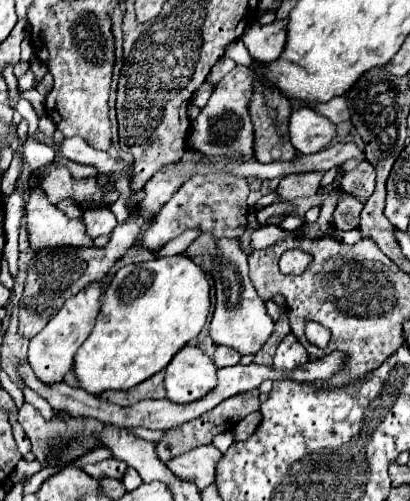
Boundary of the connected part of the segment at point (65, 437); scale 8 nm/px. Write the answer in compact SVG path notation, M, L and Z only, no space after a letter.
M24 404L18 412L18 422L20 426L24 428L28 440L32 442L32 454L34 458L42 464L42 466L70 466L74 460L82 458L86 452L98 448L96 442L92 440L92 432L100 432L100 428L104 428L104 422L100 420L92 420L90 416L70 416L66 418L62 412L56 412L52 416L52 420L44 420L42 414L30 406L30 404Z

